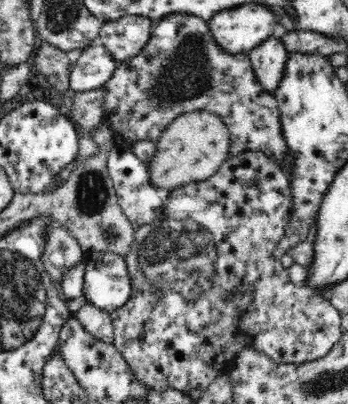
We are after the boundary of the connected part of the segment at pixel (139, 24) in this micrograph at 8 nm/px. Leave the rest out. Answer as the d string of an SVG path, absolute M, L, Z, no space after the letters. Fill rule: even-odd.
M125 16L104 22L99 40L113 62L126 63L138 57L147 45L153 21L143 16Z

